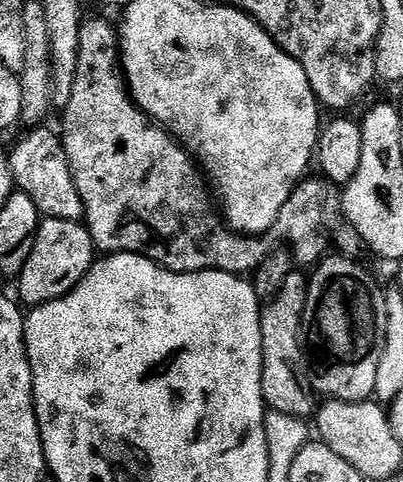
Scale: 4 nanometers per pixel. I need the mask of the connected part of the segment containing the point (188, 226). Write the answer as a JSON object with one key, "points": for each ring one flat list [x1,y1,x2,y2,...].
{"points":[[86,17,82,21,75,84,71,88,71,96,63,104,63,110,69,113,69,118,62,120,59,137,61,145,65,148,75,188,85,209,84,225,98,251,106,255,138,254,150,258,164,270,176,274,218,270,242,276,252,275,257,266,263,264,263,260,269,257,271,247,268,238,278,242,281,245,278,247,288,248,298,267,316,267,326,253,327,235,323,230,323,200,327,186,320,177,317,179,309,176,297,183,287,204,283,204,275,224,267,232,267,237,265,234,238,234,237,231,229,229,207,189,202,171,189,151,169,131,157,125,152,118,148,118,134,102,132,94,127,89,121,65,118,31,114,23,112,26,105,18]]}

